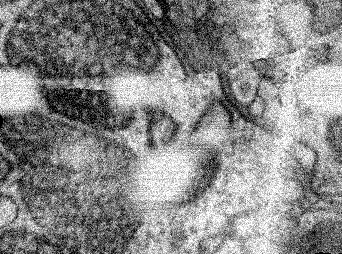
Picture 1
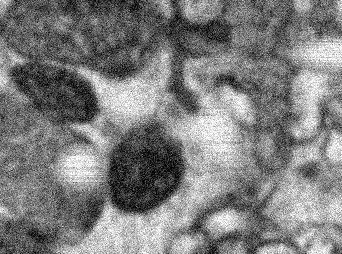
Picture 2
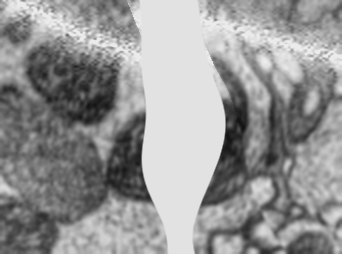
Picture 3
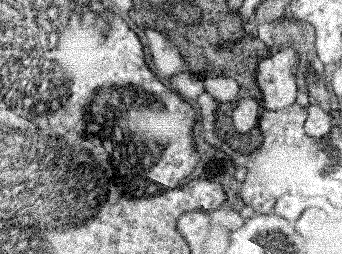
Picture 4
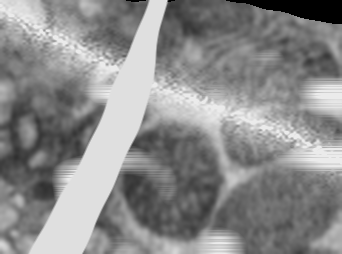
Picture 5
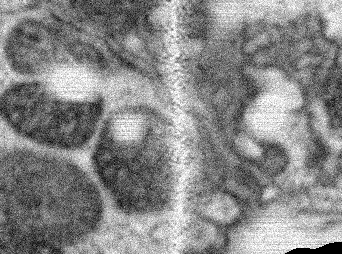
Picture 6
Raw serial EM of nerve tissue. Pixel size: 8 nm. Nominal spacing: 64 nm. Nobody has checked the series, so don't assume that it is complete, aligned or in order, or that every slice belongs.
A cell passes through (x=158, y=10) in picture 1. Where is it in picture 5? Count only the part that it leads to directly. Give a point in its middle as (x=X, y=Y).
(x=190, y=53)

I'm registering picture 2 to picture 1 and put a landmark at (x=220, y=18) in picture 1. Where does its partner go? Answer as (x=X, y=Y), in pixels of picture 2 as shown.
(x=233, y=19)

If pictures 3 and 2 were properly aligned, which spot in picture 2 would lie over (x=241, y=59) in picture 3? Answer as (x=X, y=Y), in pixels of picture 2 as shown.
(x=175, y=108)

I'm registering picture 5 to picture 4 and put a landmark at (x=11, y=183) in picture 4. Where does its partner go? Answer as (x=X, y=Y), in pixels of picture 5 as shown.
(x=302, y=215)

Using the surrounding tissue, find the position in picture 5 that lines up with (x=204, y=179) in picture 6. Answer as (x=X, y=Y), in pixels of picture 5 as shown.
(x=116, y=212)

